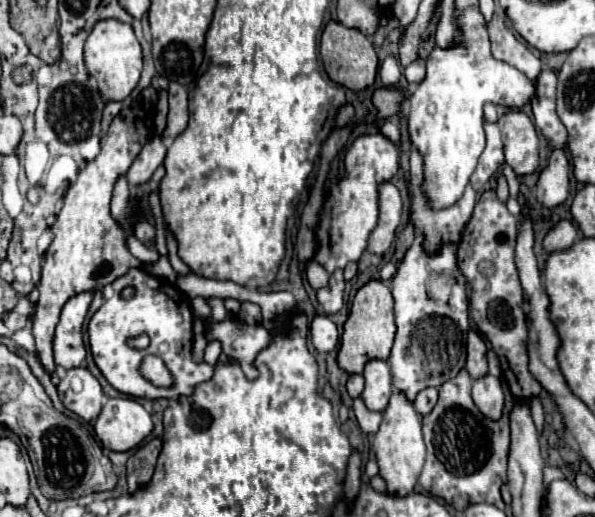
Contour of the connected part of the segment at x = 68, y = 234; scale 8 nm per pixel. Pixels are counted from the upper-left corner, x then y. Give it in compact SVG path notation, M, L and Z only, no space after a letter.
M128 105L116 115L112 121L108 135L102 141L100 155L86 163L86 167L78 173L76 185L64 195L62 211L56 217L52 227L54 239L46 251L46 263L42 265L42 277L38 283L40 297L36 301L36 309L32 315L32 333L36 339L36 353L42 367L52 373L56 369L54 355L52 355L52 341L54 341L54 327L58 323L60 311L64 303L82 291L100 291L104 285L112 283L116 277L124 275L132 267L140 267L140 261L130 255L126 249L126 233L124 229L110 217L110 199L112 187L118 175L126 173L136 155L140 153L142 145L150 139L152 129L152 111L144 109L142 105Z

